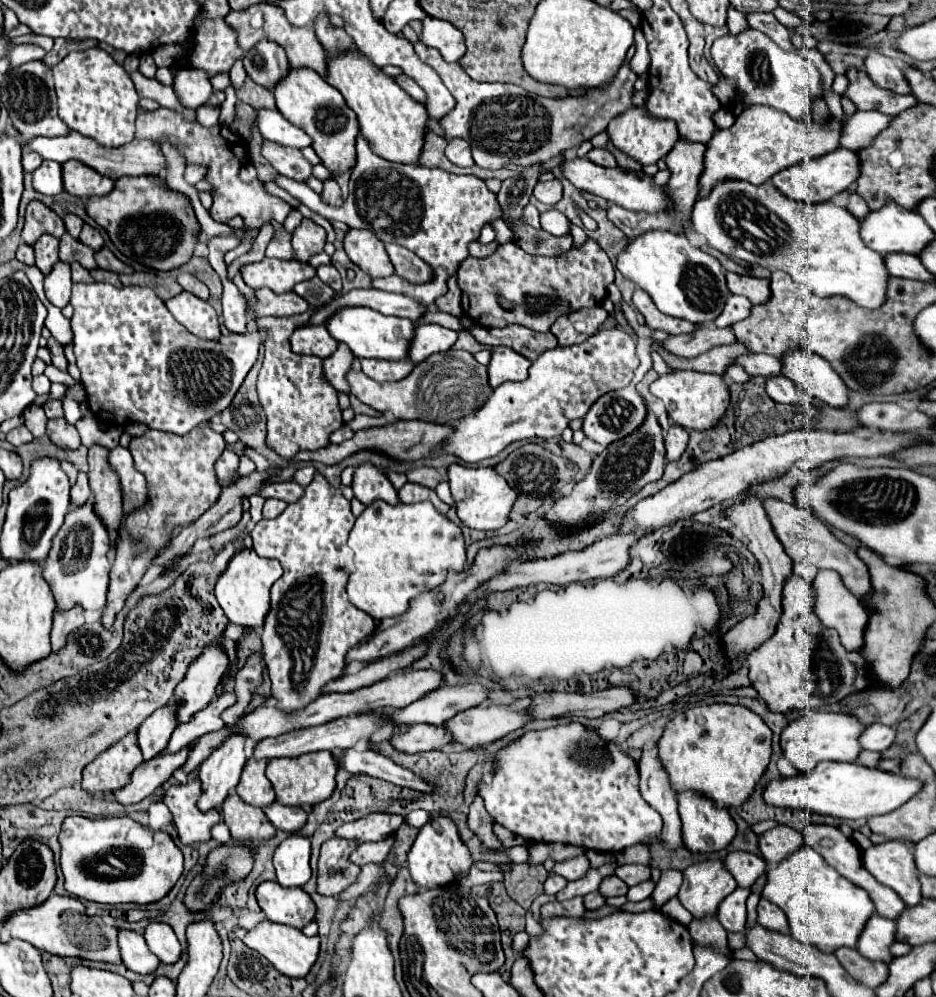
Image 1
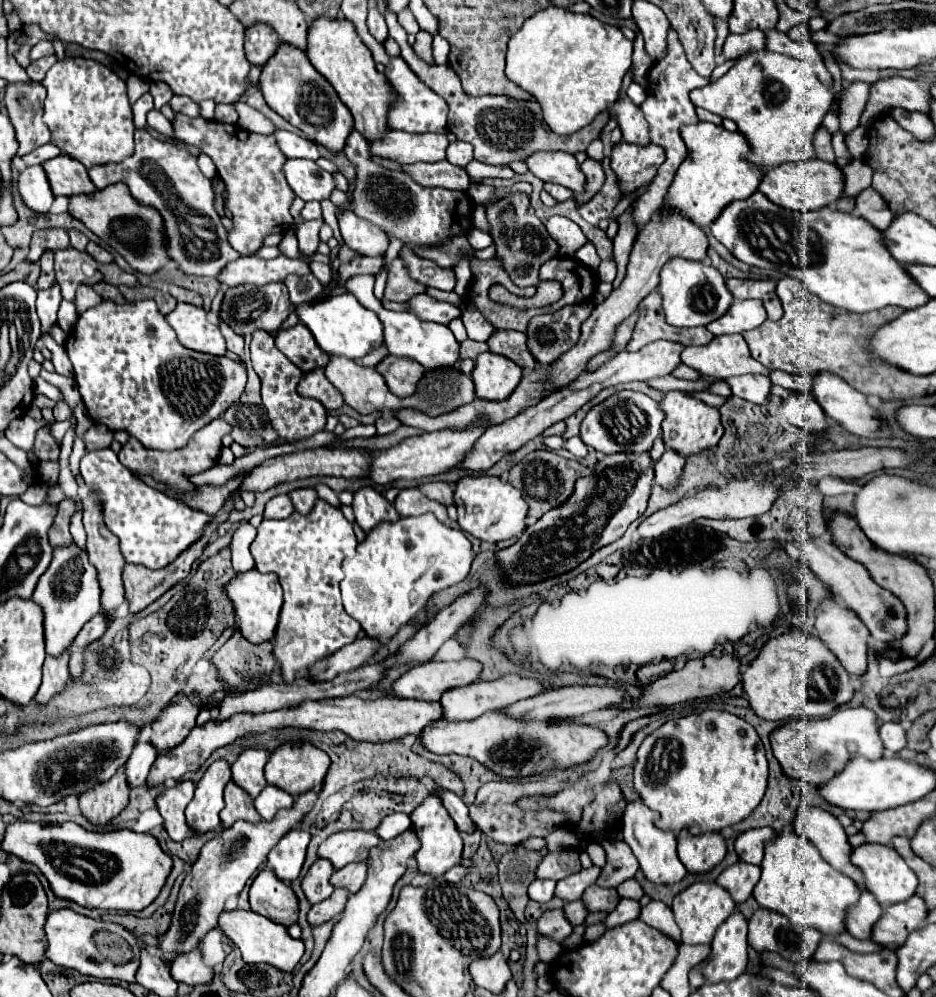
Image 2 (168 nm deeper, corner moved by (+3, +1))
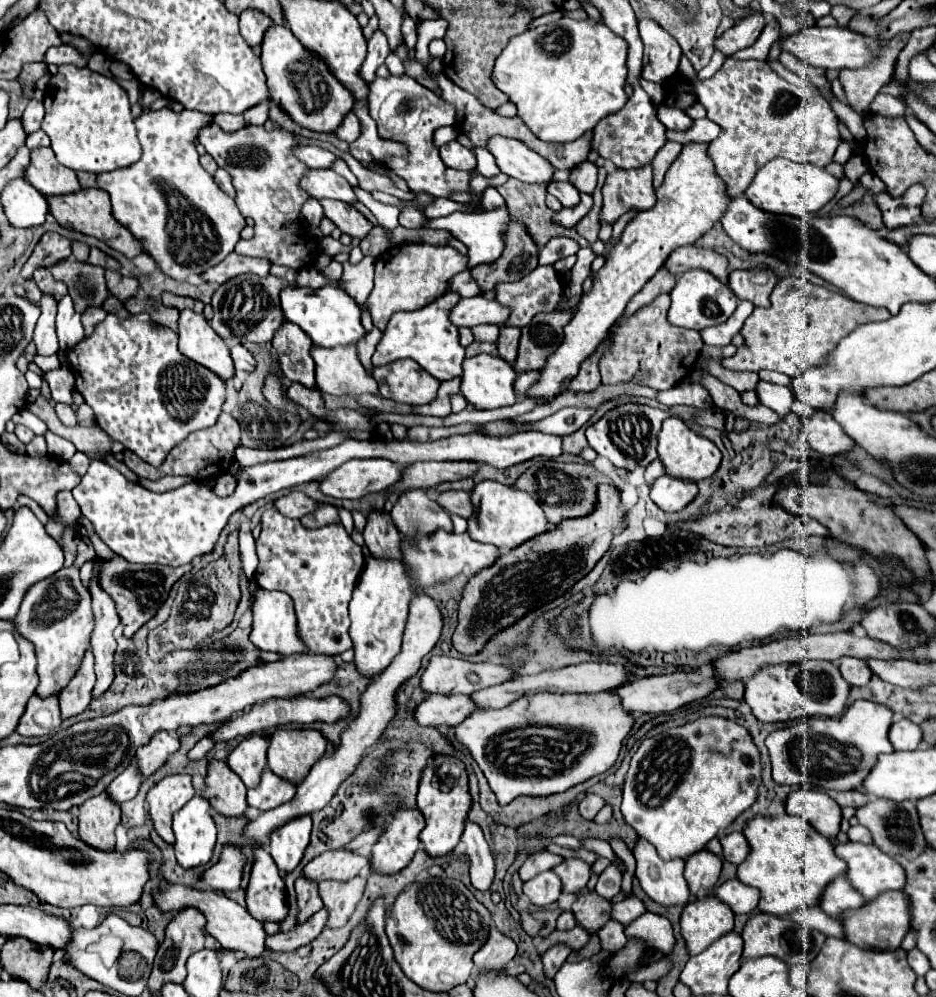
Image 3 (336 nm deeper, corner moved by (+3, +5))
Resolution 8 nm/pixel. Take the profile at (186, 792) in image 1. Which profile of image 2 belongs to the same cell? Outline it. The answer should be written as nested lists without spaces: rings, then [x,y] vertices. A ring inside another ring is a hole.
[[[183,780],[157,798],[159,814],[165,818],[165,830],[177,842],[193,836],[193,828],[187,824],[185,818],[185,808],[191,802],[193,792],[195,784],[191,780]]]

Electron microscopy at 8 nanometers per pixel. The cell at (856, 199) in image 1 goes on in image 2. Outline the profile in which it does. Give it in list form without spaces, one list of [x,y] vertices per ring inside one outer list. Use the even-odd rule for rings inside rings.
[[[869,188],[855,198],[855,214],[865,218],[877,230],[885,230],[891,224],[891,218],[895,216],[891,210],[887,210],[883,198]]]

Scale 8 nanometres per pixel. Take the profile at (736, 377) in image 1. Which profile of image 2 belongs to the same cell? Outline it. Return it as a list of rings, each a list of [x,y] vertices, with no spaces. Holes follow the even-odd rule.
[[[743,374],[743,376],[731,376],[725,380],[731,386],[731,392],[743,400],[749,400],[753,404],[765,404],[769,398],[771,382],[767,376],[759,374]]]

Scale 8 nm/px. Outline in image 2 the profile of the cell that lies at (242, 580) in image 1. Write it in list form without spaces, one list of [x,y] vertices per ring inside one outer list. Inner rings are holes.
[[[251,568],[247,572],[239,572],[225,586],[221,586],[221,590],[223,590],[223,594],[229,598],[229,602],[233,606],[237,628],[241,630],[241,634],[249,642],[259,644],[263,640],[273,638],[275,622],[279,620],[279,610],[281,610],[281,604],[283,604],[281,584],[279,584],[279,578],[273,572],[263,574],[257,568]]]

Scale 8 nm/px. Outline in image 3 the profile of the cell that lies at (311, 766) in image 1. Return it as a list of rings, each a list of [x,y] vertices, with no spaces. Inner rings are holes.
[[[277,728],[269,738],[269,768],[277,776],[299,784],[309,774],[313,762],[325,754],[325,746],[327,742],[319,730]]]

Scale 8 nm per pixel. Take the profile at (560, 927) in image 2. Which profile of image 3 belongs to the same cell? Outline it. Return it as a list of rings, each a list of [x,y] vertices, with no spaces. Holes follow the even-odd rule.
[[[559,944],[559,946],[553,946],[545,956],[543,956],[543,974],[545,978],[553,980],[557,970],[565,964],[567,956],[571,954],[571,950],[565,946],[565,944]]]

